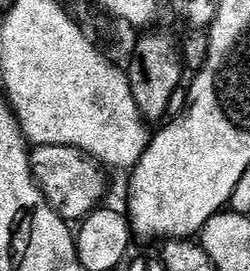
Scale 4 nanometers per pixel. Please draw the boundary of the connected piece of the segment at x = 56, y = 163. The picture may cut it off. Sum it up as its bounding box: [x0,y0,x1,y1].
[28,144,105,222]

